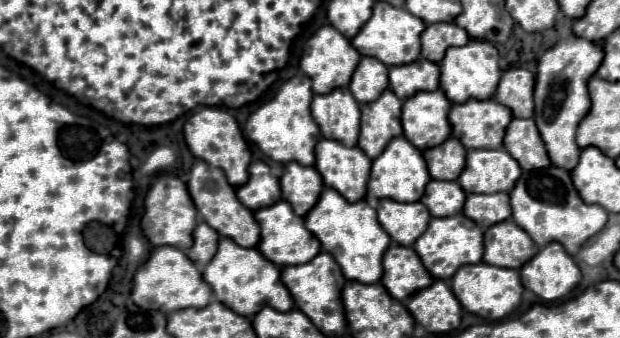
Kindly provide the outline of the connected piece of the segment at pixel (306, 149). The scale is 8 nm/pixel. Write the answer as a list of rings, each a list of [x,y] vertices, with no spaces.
[[[305,74],[293,76],[279,88],[279,92],[273,96],[273,100],[263,104],[249,116],[249,120],[245,122],[245,128],[243,128],[245,138],[251,140],[253,144],[257,144],[259,150],[275,162],[297,160],[299,164],[313,164],[315,162],[313,148],[315,148],[317,140],[321,138],[321,132],[319,132],[319,126],[315,124],[315,120],[311,118],[311,110],[309,110],[311,98],[313,98],[313,90],[311,90],[309,76],[305,76]]]

